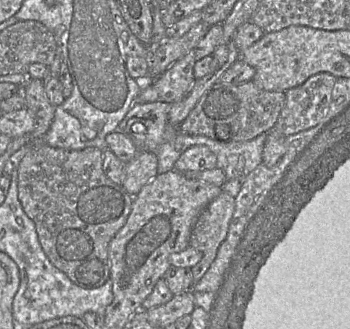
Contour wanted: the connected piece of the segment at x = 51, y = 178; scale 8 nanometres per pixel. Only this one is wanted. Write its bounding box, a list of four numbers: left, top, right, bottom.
[18,78,133,289]

